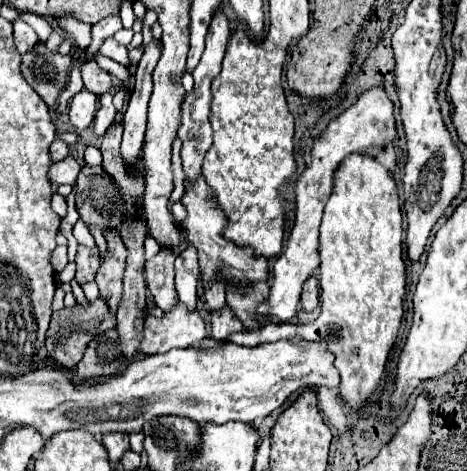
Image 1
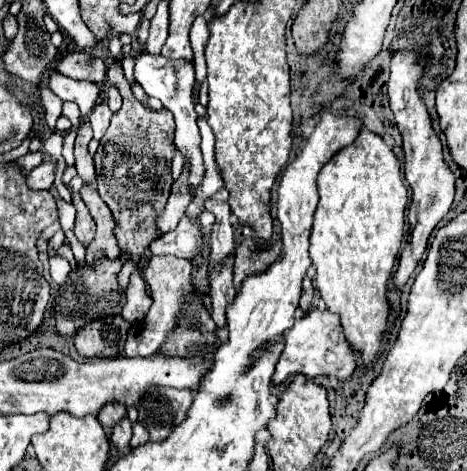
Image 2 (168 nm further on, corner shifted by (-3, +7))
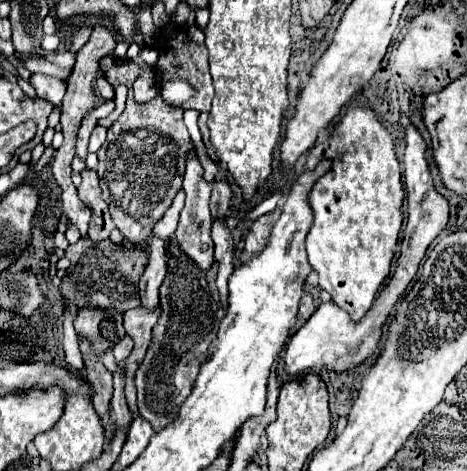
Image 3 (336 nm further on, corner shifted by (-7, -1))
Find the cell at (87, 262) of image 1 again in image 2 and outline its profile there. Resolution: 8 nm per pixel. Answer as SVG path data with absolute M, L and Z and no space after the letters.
M73 194L73 206L77 208L77 220L75 220L75 236L77 240L89 248L91 240L95 238L95 222L91 220L91 214L87 212L87 206L83 204L79 194Z

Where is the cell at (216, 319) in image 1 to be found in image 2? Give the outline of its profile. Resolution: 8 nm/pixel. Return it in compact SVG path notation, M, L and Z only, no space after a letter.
M229 258L223 264L223 270L219 276L211 278L211 300L213 300L213 312L211 318L215 320L217 328L223 328L227 322L225 308L235 300L235 288L233 288L233 258Z

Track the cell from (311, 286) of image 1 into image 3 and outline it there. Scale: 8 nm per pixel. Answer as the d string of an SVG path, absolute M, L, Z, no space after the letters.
M305 294L301 298L301 304L299 304L299 314L297 314L297 320L301 324L307 322L307 318L311 316L311 312L315 312L315 304L313 304L313 296L311 294Z

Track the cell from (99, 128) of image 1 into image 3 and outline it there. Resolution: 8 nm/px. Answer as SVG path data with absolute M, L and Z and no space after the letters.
M97 126L97 128L93 130L91 140L89 140L89 152L97 152L97 150L103 146L103 142L105 142L105 134L107 134L107 130L105 130L103 126Z

